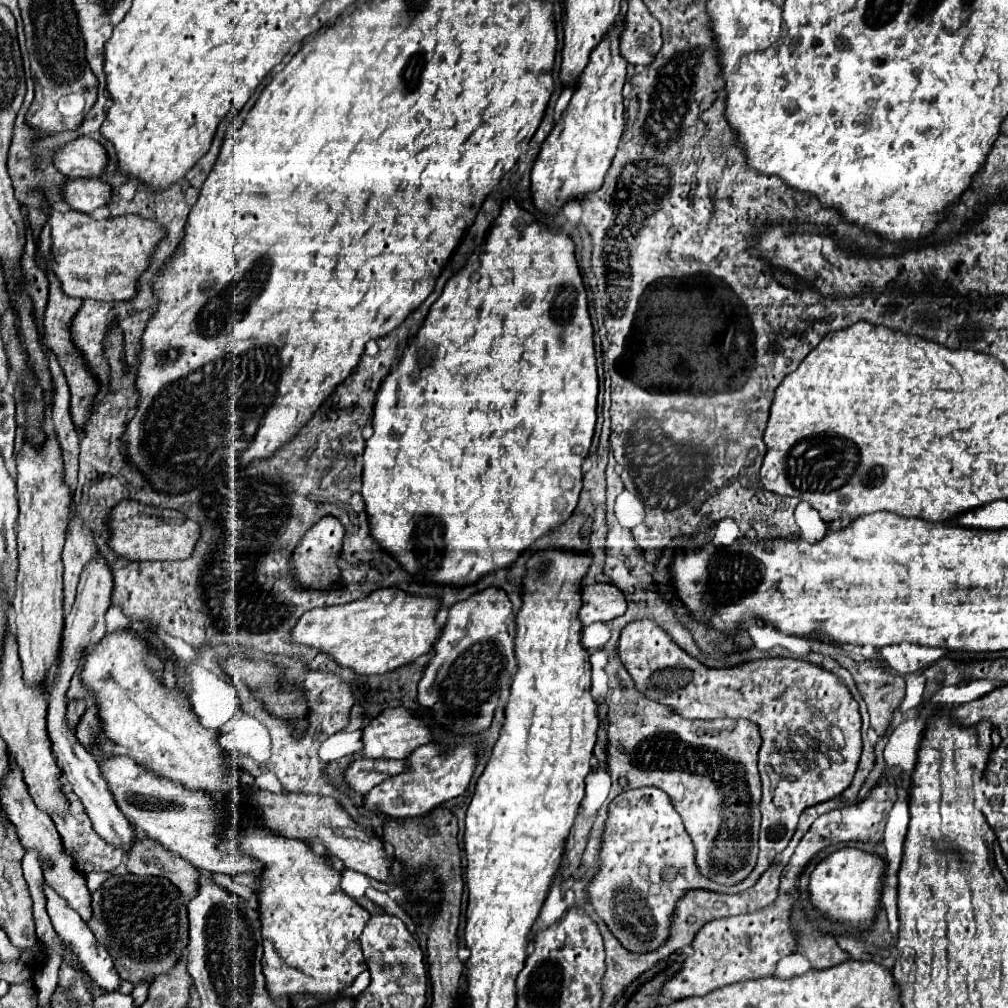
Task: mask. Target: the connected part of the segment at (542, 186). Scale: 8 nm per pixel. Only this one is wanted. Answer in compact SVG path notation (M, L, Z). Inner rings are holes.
M624 15L610 27L604 39L590 51L590 61L580 73L574 95L552 133L542 143L542 149L532 167L532 199L534 205L554 215L574 197L582 197L598 189L612 165L620 135L624 131L622 87L626 83L626 59L620 55L620 35L624 31Z

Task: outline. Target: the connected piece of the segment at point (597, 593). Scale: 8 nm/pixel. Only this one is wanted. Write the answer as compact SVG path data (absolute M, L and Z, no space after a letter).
M594 583L582 587L582 609L580 621L582 625L590 625L596 621L612 621L626 613L624 593L612 583Z

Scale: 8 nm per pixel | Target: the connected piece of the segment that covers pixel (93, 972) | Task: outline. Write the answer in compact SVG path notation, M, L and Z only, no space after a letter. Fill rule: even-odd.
M44 883L42 889L44 889L44 897L46 897L46 911L48 911L50 919L52 919L52 927L58 933L60 941L64 945L68 945L68 949L76 955L78 965L84 969L84 973L90 977L90 981L96 987L100 987L104 993L118 991L120 977L118 977L118 973L114 969L114 963L112 963L112 957L108 955L108 951L96 941L96 937L92 935L92 931L88 929L88 925L82 921L82 917L76 911L72 911L72 907L68 907L68 903L48 883Z

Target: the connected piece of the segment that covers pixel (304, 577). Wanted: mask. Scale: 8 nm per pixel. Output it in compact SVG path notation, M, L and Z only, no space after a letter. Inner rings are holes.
M324 517L302 537L292 557L292 567L296 573L296 581L300 581L300 585L306 585L306 587L332 587L334 585L334 579L338 575L336 559L340 557L342 537L344 537L344 527L334 517Z

